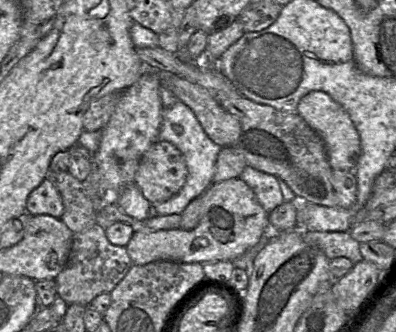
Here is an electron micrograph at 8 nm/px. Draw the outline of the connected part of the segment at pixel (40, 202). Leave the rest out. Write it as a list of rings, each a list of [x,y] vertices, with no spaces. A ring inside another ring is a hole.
[[[44,179],[28,196],[26,211],[29,215],[50,215],[61,218],[64,211],[63,199],[49,180]]]

